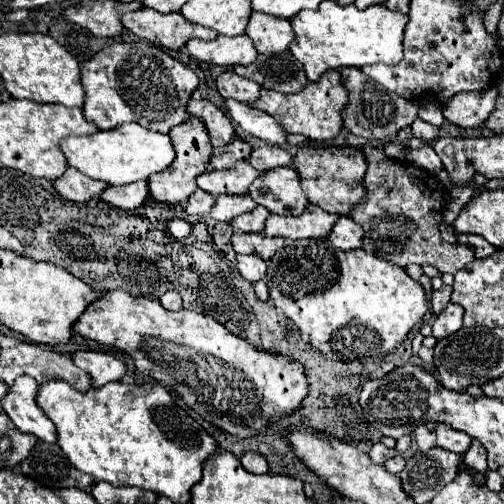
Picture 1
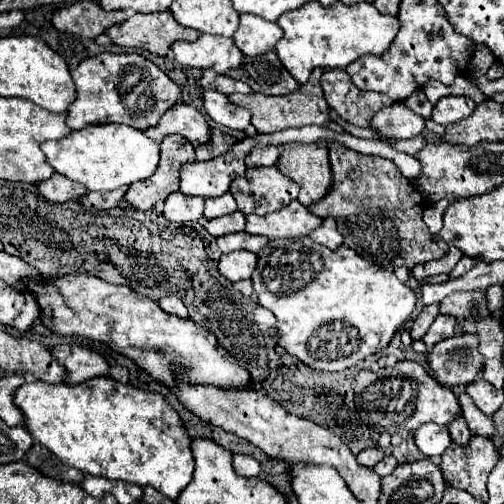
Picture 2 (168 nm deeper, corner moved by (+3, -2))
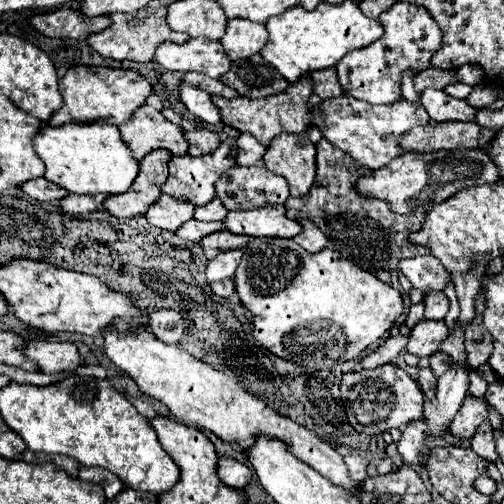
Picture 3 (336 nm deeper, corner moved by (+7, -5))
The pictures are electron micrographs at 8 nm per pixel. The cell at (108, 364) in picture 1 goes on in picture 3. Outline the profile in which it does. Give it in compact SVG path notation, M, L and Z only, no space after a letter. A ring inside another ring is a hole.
M29 340L23 348L23 354L33 360L41 372L55 374L71 370L75 372L81 366L81 356L75 344L69 342L49 342L49 340Z

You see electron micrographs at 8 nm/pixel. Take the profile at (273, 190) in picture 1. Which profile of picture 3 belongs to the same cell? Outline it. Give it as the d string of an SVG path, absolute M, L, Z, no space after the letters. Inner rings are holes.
M233 166L223 172L215 192L227 210L251 210L265 204L285 204L289 198L287 180L259 166Z

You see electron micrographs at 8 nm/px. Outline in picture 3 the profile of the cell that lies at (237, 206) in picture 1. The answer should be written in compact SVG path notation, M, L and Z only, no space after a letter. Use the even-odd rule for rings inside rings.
M217 198L205 206L197 206L193 214L193 218L201 222L223 222L225 216L227 216L227 208Z

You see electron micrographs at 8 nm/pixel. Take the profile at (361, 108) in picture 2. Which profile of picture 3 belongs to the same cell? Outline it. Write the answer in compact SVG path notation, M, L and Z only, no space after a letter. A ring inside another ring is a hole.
M325 68L325 70L315 70L309 74L311 80L313 80L313 92L325 100L325 98L331 98L331 96L341 96L343 88L337 80L337 72L335 68Z

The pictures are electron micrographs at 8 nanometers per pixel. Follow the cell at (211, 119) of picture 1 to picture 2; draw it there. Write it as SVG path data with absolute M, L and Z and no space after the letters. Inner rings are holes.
M185 103L173 105L173 109L169 109L165 117L161 117L157 127L145 131L147 137L159 139L159 141L173 133L187 137L193 147L201 147L211 141L211 129L205 115Z

